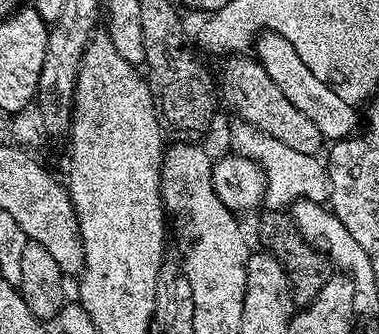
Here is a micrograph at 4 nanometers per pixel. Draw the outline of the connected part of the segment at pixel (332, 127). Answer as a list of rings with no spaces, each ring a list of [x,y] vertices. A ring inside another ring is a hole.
[[[264,30],[254,40],[253,55],[274,84],[281,89],[281,93],[285,93],[285,98],[301,113],[305,113],[305,117],[309,117],[309,121],[313,121],[317,129],[321,129],[324,140],[350,139],[360,130],[360,112],[358,115],[355,112],[358,110],[352,104],[341,101],[341,97],[337,97],[337,93],[333,93],[333,89],[329,89],[329,85],[321,81],[321,77],[313,77],[313,69],[309,69],[309,65],[305,65],[305,61],[297,57],[297,49],[293,49],[293,45],[285,41],[285,37],[275,31]]]

